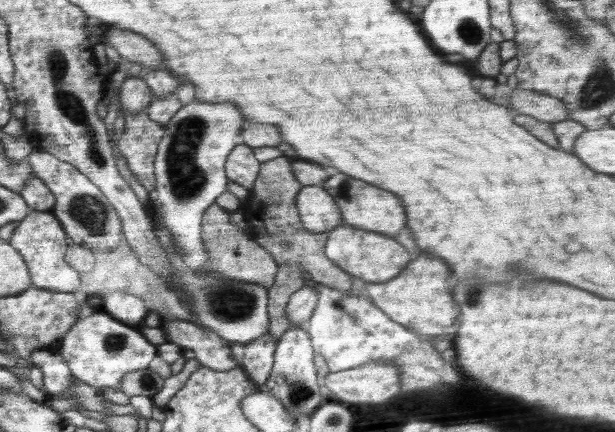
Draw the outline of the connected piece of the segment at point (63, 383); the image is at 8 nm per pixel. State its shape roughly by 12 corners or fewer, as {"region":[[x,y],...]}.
{"region":[[39,350],[29,361],[41,369],[51,399],[70,387],[74,375],[60,353]]}

